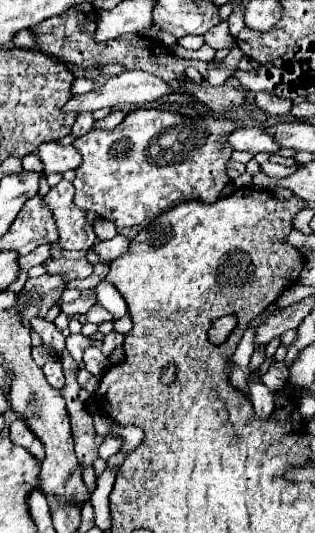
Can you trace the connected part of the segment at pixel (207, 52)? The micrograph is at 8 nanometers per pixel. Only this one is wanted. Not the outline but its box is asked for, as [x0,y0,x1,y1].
[185,45,215,61]

